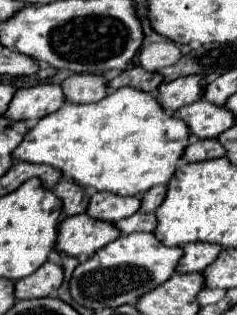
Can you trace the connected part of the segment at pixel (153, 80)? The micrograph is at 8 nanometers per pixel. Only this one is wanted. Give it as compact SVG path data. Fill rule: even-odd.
M132 67L128 71L124 71L122 75L118 75L114 81L108 83L108 89L120 89L120 87L136 87L140 91L148 91L148 93L156 93L156 89L164 83L164 77L160 73L150 73L144 67Z

